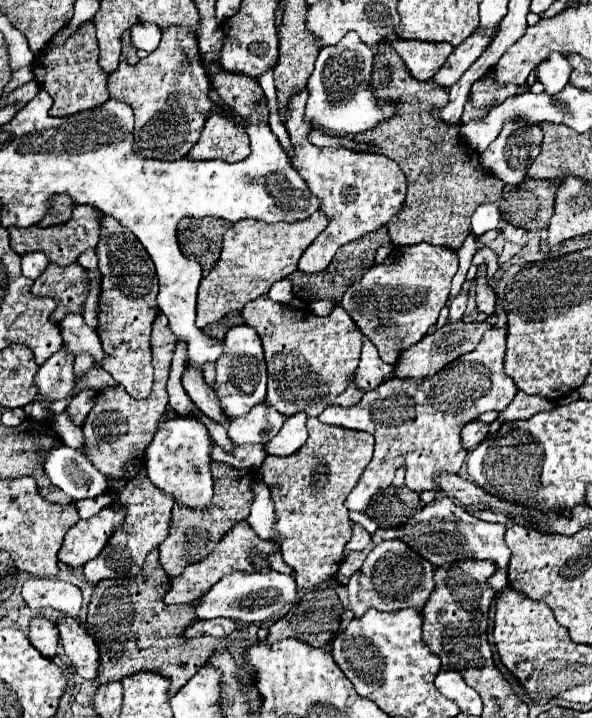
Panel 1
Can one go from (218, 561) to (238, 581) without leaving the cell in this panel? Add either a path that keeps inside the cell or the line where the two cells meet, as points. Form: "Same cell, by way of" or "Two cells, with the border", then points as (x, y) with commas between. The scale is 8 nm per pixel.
Two cells, with the border (190, 605), (193, 600), (207, 593), (221, 578), (233, 572), (256, 572), (268, 569)

